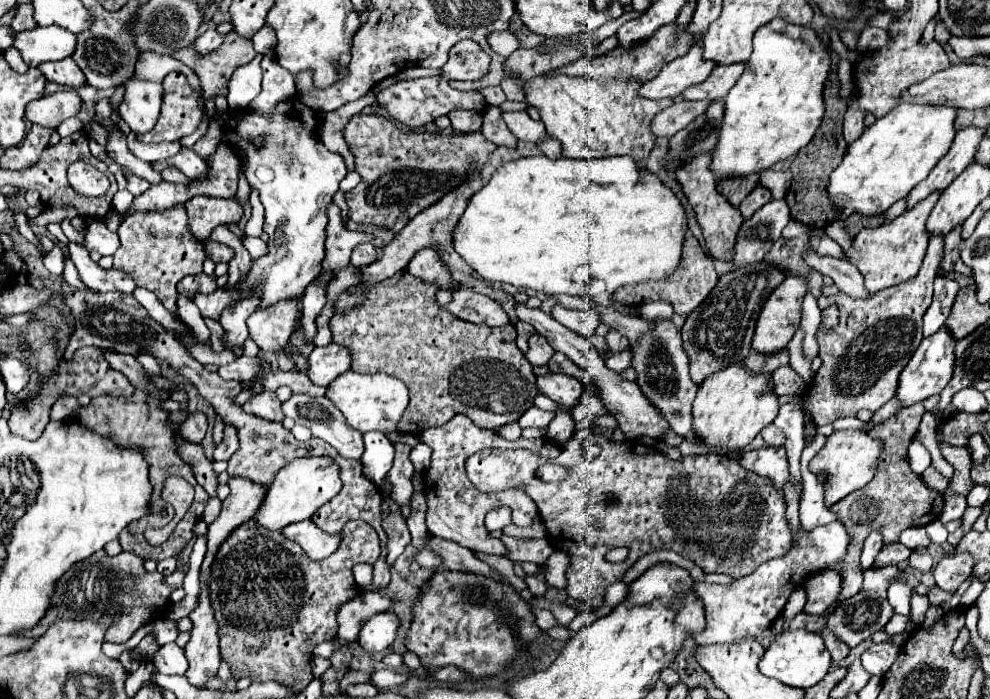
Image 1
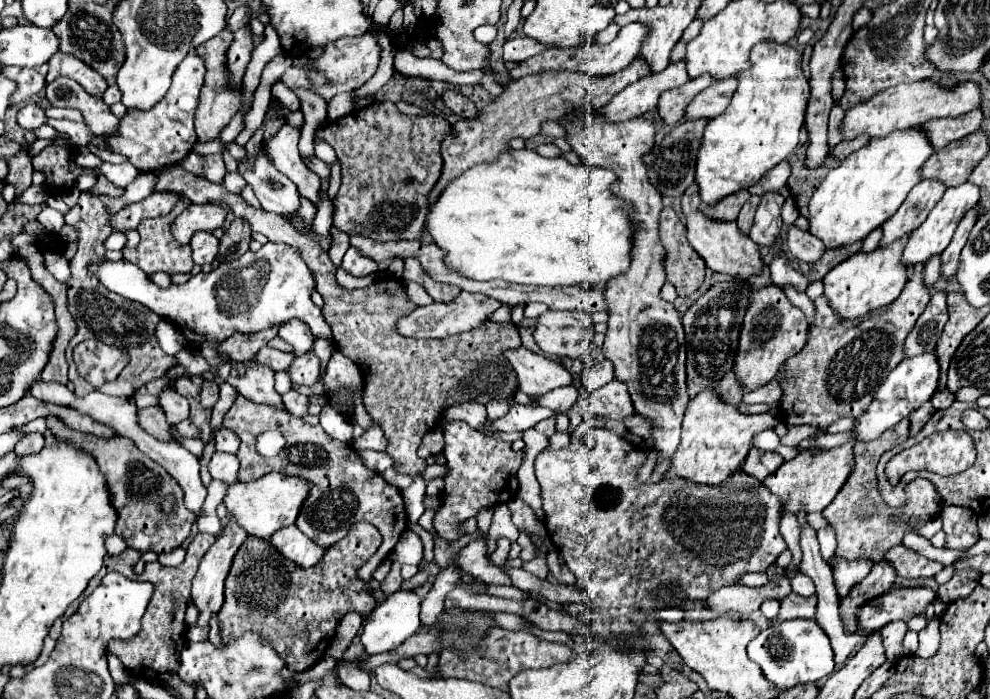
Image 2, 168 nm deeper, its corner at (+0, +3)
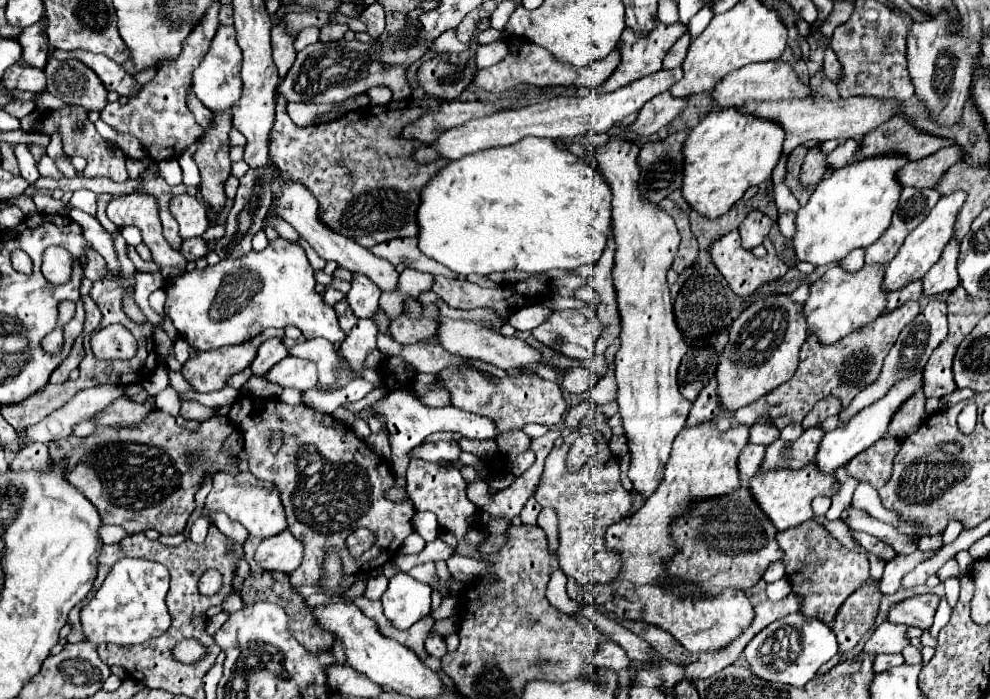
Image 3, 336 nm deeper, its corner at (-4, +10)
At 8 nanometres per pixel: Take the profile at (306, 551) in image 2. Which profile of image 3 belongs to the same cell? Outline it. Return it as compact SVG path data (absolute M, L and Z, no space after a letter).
M284 529L282 533L264 539L256 553L256 561L262 569L284 573L292 573L294 569L298 569L302 557L304 557L304 543L296 539L290 529Z

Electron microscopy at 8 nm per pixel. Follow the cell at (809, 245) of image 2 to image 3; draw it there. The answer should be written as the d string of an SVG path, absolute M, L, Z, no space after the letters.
M784 213L778 217L778 227L780 227L780 233L786 237L786 239L794 239L796 235L796 213Z

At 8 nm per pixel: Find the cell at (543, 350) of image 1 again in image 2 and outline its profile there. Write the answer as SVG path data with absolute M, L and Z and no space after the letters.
M548 310L538 318L534 338L546 354L582 358L594 338L592 318L582 312Z

